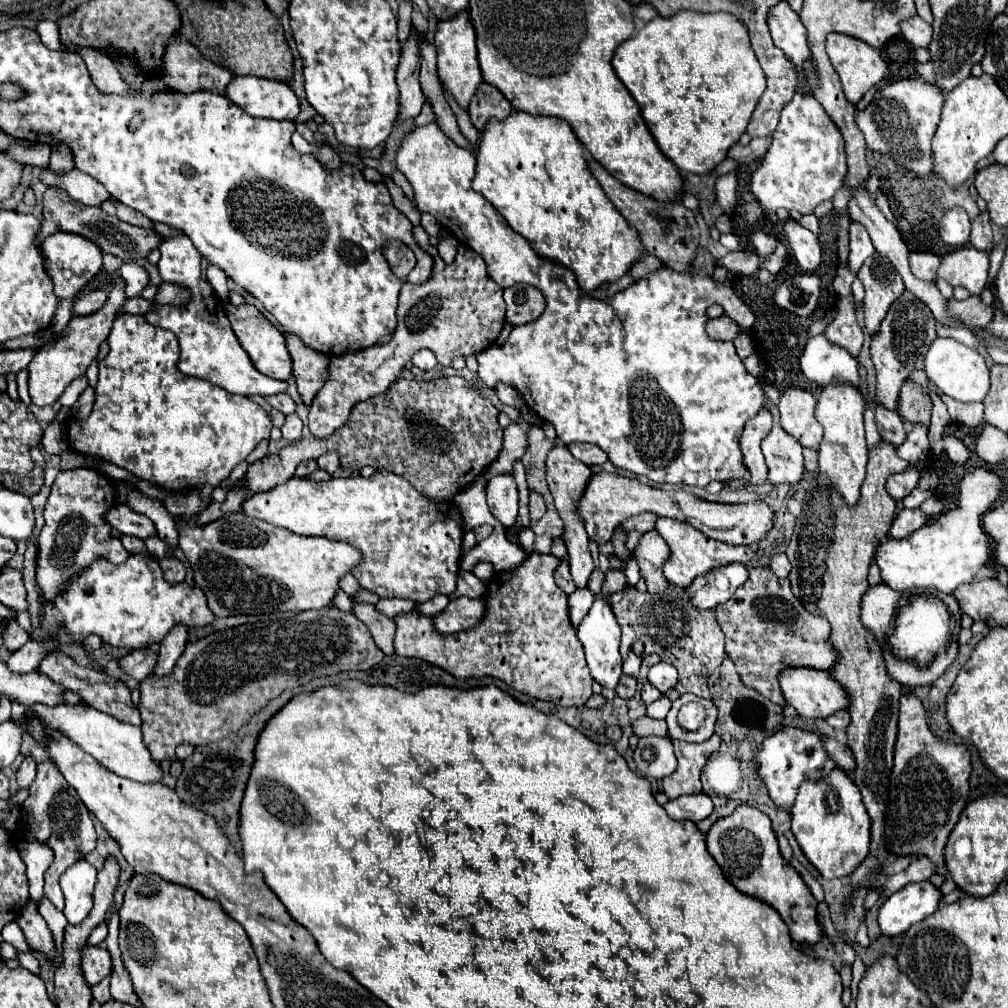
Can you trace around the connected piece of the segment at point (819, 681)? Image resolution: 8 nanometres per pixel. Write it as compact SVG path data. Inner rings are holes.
M784 668L778 676L788 706L804 718L826 718L848 706L848 698L836 680L814 668Z

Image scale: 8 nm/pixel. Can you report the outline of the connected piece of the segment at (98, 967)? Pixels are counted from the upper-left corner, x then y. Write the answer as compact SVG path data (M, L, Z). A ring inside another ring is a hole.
M86 946L82 956L82 970L88 984L98 984L102 978L112 974L112 956L100 946Z

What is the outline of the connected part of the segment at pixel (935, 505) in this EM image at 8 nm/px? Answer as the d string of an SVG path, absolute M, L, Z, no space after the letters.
M932 496L920 504L920 510L924 510L928 516L938 516L938 514L942 514L942 502Z

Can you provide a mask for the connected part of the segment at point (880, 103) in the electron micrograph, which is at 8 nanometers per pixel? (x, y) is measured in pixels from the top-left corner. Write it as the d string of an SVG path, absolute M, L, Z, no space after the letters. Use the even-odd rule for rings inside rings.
M898 80L876 90L874 100L864 110L856 112L856 124L866 138L870 150L888 154L898 166L912 172L920 170L920 176L932 174L930 142L940 122L944 96L940 88L924 84L922 80Z

